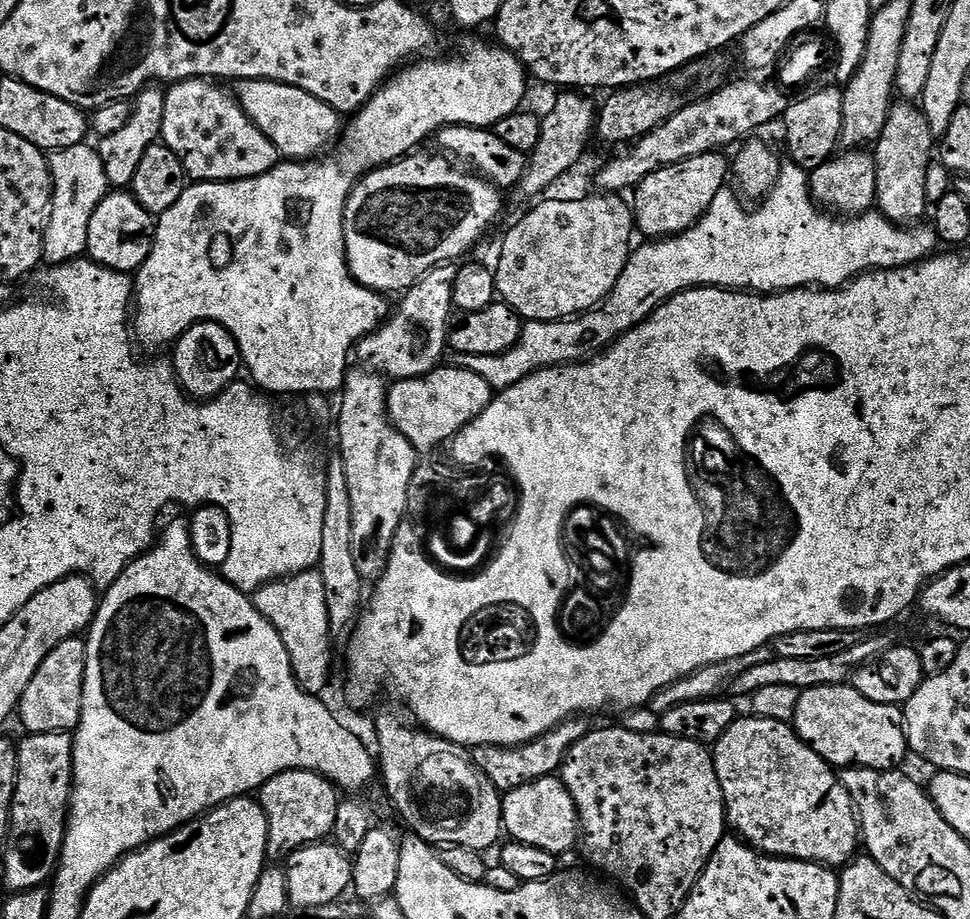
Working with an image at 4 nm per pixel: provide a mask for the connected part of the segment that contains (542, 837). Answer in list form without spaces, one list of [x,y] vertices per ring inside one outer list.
[[[559,775],[538,778],[538,782],[530,782],[526,786],[518,786],[518,790],[503,793],[504,801],[504,832],[517,844],[538,846],[538,850],[550,850],[558,858],[563,857],[563,852],[568,852],[577,847],[580,831],[580,815],[576,809],[574,798],[570,790],[566,790],[563,780]]]

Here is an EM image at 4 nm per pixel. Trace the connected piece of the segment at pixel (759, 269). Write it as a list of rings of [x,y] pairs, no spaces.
[[[791,162],[785,163],[771,194],[759,201],[757,208],[760,209],[757,212],[747,212],[743,208],[745,205],[741,197],[735,191],[720,192],[714,202],[710,202],[708,213],[690,230],[677,236],[657,239],[655,242],[644,242],[641,248],[639,245],[629,256],[618,282],[614,282],[614,290],[610,290],[610,294],[601,304],[591,308],[589,312],[580,313],[579,316],[569,316],[566,320],[529,320],[521,327],[518,342],[510,346],[510,350],[489,356],[465,356],[462,360],[463,371],[482,374],[482,378],[486,378],[486,382],[490,382],[494,390],[503,390],[544,368],[559,368],[562,364],[583,364],[593,356],[599,356],[630,329],[637,328],[642,321],[648,320],[650,314],[654,314],[654,310],[663,306],[670,297],[685,292],[688,288],[751,290],[756,294],[790,292],[794,288],[809,286],[831,290],[844,287],[849,280],[863,276],[866,272],[917,264],[937,251],[936,231],[930,226],[901,226],[893,220],[887,220],[876,210],[869,210],[855,218],[837,218],[821,210],[812,198],[808,178],[809,173],[803,168]]]

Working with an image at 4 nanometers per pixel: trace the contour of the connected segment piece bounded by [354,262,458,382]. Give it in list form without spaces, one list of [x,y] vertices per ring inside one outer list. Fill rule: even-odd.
[[[449,262],[431,268],[418,283],[407,289],[399,297],[400,305],[391,309],[388,319],[356,345],[354,352],[357,357],[360,355],[359,363],[389,381],[416,382],[427,377],[424,376],[427,372],[434,371],[436,363],[444,356],[444,348],[446,352],[450,344],[450,325],[454,317],[452,285],[457,275],[457,265]]]

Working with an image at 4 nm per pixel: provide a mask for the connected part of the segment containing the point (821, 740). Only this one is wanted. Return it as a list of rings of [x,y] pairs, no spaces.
[[[847,683],[805,688],[798,698],[794,719],[796,733],[827,764],[843,770],[849,766],[896,770],[909,755],[904,714],[895,704],[870,702]]]

